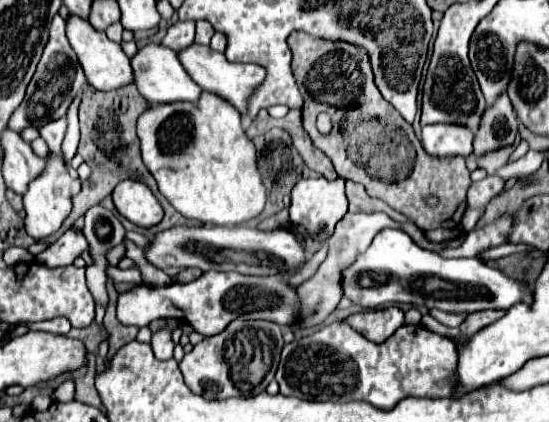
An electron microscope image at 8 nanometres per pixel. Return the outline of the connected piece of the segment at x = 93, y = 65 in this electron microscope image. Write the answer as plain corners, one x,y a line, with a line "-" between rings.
69,17
67,21
67,37
71,41
71,47
75,49
79,63
87,75
87,81
99,89
99,91
113,91
113,89
121,89
127,85
135,83
135,75
131,71
131,59
123,53
121,45
113,43
107,39
105,33
99,33
91,27
91,23
79,19
79,17

